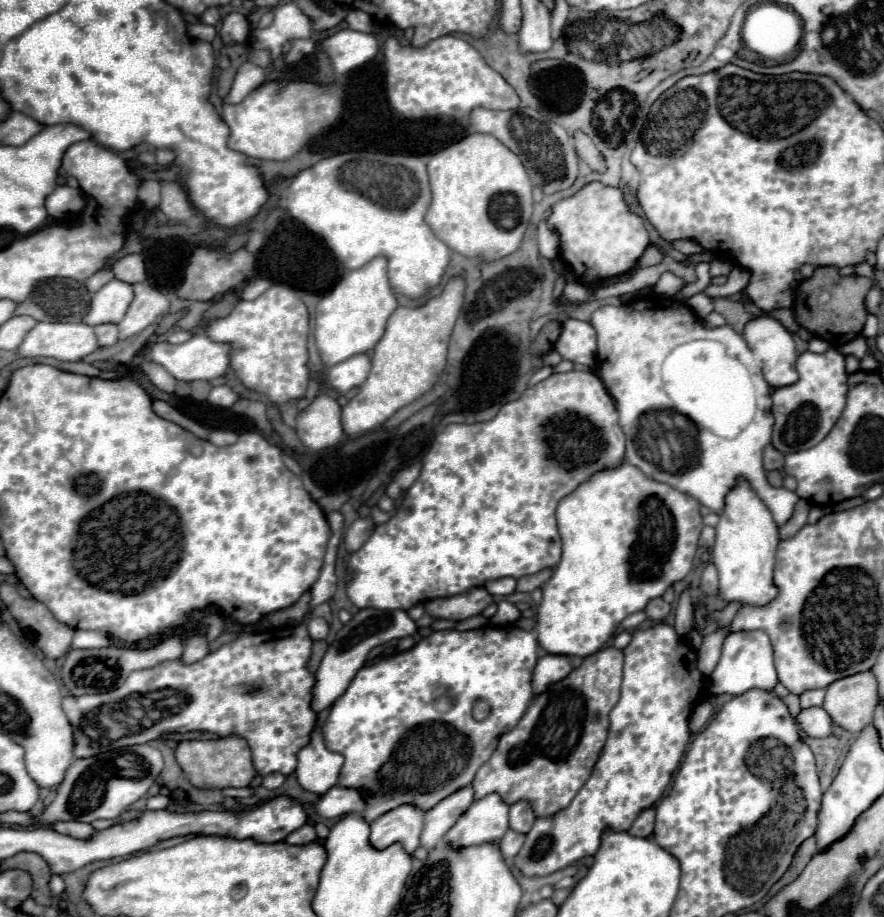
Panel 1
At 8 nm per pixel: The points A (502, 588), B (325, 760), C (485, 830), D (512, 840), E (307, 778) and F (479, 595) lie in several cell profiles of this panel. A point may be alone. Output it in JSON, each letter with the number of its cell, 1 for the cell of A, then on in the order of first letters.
{"A":1,"B":2,"C":3,"D":4,"E":2,"F":5}

